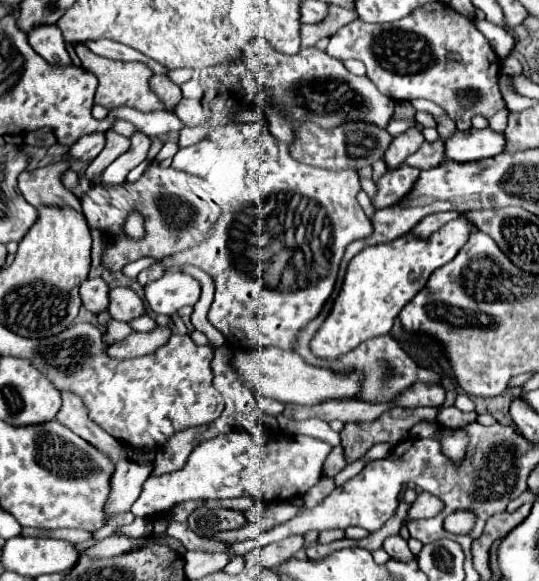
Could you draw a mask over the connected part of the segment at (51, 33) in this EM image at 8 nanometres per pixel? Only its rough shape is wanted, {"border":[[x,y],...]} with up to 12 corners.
{"border":[[40,24],[28,42],[48,62],[70,64],[56,24]]}

